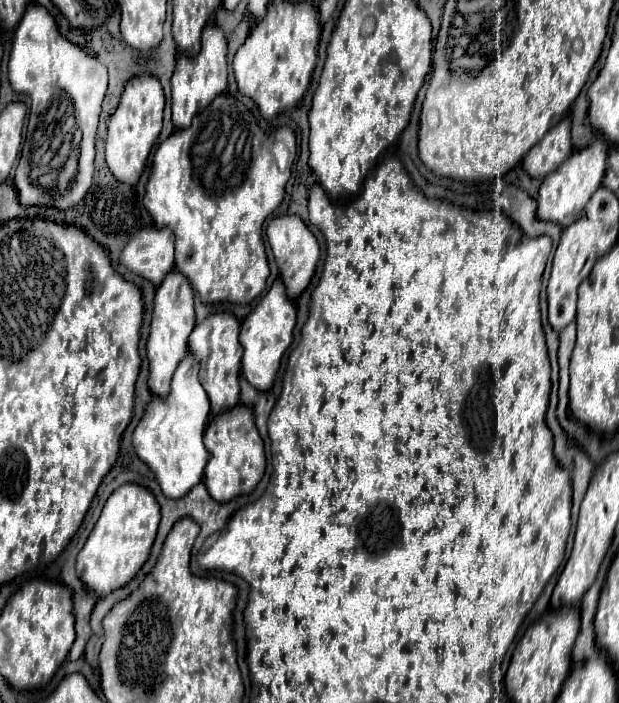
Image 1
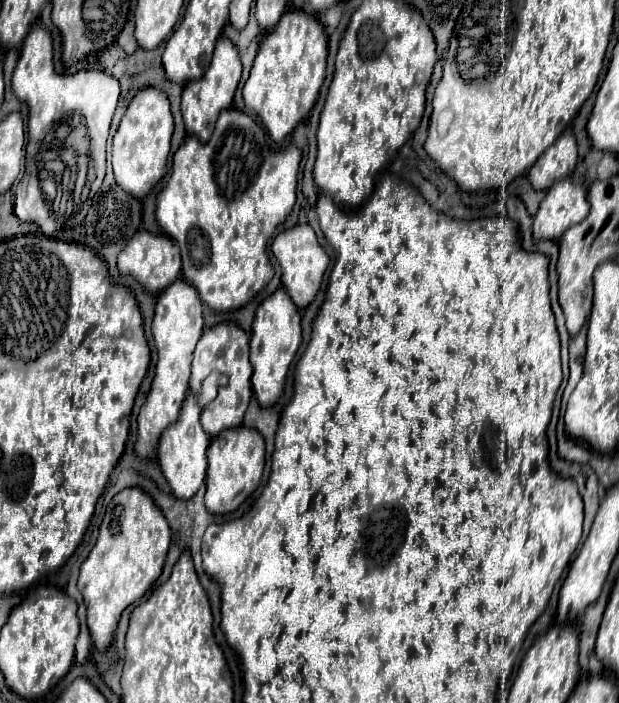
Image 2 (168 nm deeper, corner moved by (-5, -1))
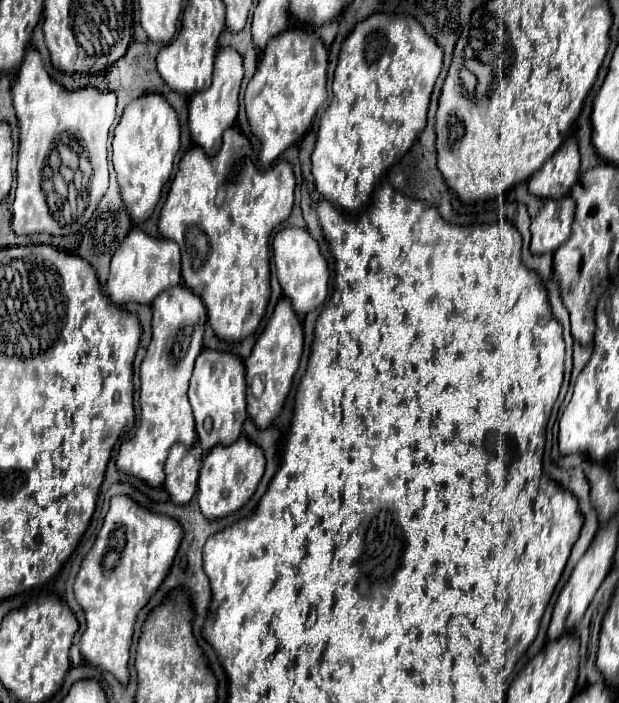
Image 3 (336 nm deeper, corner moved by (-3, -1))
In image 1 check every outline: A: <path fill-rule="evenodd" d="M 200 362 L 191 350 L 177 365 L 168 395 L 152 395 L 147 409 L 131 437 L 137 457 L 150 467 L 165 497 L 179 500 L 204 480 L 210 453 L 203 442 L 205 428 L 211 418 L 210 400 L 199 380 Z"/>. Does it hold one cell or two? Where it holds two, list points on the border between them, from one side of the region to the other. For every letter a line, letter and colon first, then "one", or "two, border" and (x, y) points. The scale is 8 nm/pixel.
A: one

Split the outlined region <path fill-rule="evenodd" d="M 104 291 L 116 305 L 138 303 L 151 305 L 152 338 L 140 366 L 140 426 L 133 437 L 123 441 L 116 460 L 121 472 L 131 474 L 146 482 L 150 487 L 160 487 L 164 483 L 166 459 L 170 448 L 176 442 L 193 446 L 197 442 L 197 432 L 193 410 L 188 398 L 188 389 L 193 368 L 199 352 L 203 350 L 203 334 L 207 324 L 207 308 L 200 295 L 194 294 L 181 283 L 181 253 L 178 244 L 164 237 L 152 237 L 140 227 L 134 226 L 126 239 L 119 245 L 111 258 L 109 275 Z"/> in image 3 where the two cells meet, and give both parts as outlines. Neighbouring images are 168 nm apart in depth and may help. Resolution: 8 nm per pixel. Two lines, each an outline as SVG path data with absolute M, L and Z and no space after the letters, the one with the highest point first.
M134 226L111 258L109 275L104 291L116 305L138 303L152 305L157 296L167 288L181 283L181 253L178 244L164 237L152 237L140 227Z
M187 286L167 288L151 305L152 338L140 366L140 426L133 437L123 441L116 460L121 472L131 474L150 487L164 483L166 459L176 442L193 446L197 432L188 389L207 324L207 308L200 295Z

